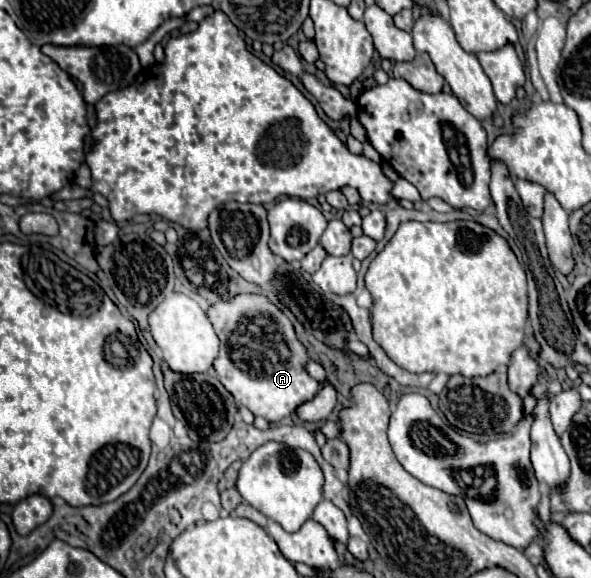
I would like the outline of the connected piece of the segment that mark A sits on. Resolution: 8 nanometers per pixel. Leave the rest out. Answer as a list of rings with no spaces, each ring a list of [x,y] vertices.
[[[254,294],[236,296],[236,300],[212,304],[208,318],[216,330],[216,336],[220,338],[220,354],[216,358],[214,370],[236,402],[244,404],[254,416],[262,416],[268,422],[280,422],[284,416],[290,416],[298,404],[310,400],[316,394],[318,382],[312,380],[304,370],[308,360],[304,346],[298,342],[290,320],[270,300]]]

